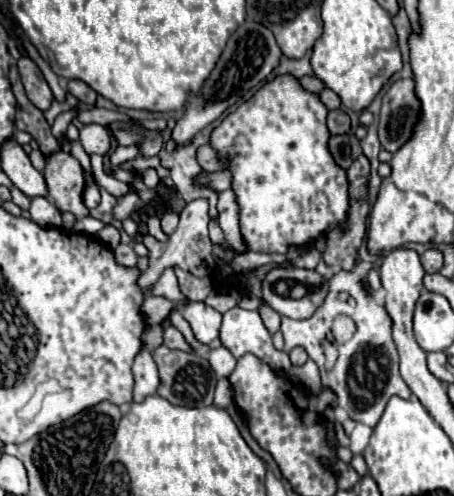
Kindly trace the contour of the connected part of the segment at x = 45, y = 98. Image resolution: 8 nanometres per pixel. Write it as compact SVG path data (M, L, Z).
M22 56L18 60L18 72L20 72L22 84L24 84L24 90L26 90L26 96L30 98L30 102L40 110L48 110L54 96L52 96L48 82L44 80L44 74L40 72L40 68L30 58Z

